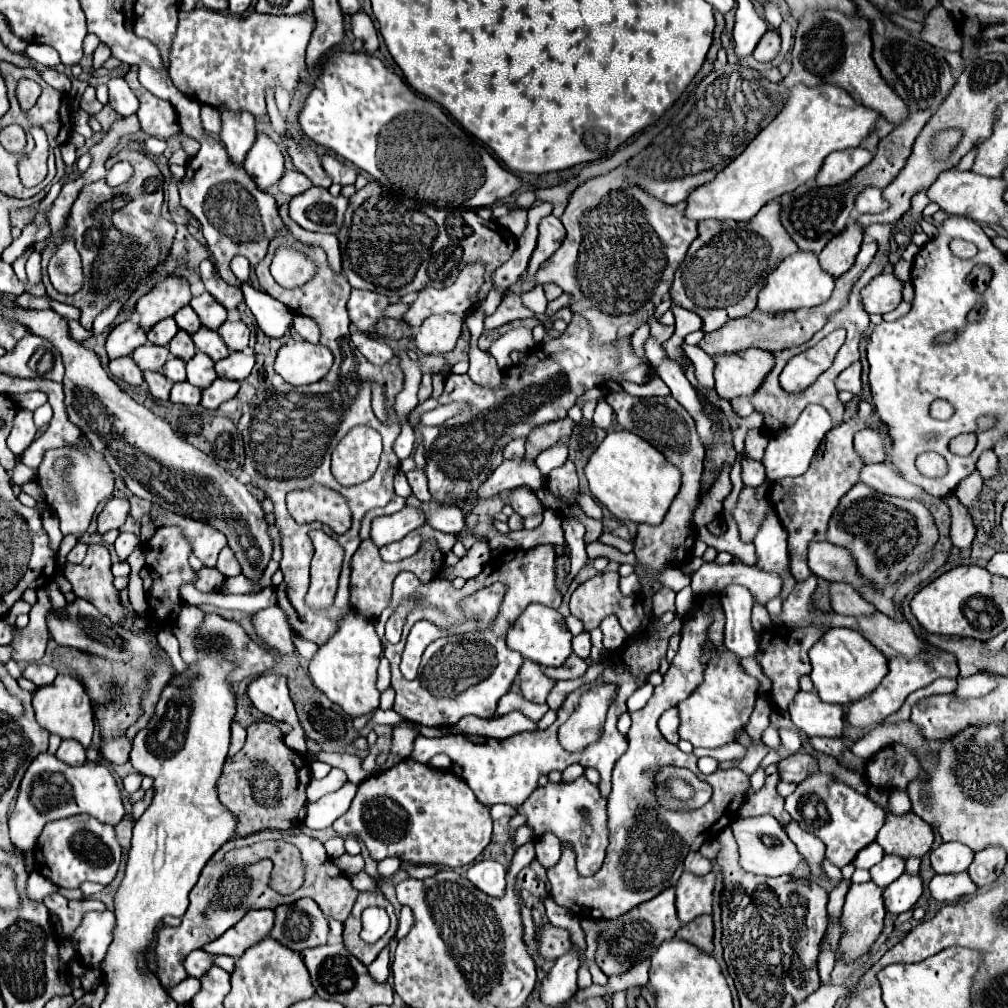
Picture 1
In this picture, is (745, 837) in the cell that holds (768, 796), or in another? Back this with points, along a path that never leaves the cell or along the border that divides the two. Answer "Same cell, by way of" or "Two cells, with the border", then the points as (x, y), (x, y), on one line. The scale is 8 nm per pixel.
Two cells, with the border (736, 815), (744, 819), (760, 815), (772, 815), (783, 826)

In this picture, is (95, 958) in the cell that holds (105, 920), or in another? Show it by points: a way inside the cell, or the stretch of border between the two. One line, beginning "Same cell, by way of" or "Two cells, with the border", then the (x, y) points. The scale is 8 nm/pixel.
Same cell, by way of (100, 939)

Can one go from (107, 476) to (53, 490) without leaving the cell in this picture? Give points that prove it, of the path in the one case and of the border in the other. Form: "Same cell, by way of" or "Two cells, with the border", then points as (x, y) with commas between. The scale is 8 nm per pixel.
Same cell, by way of (80, 476)

